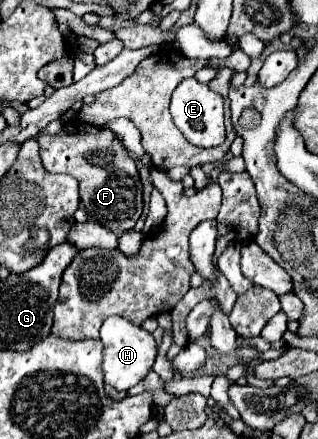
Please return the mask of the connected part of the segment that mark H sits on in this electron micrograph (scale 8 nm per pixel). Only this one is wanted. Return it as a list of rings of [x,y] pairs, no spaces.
[[[111,316],[103,322],[101,342],[105,346],[105,352],[103,352],[105,382],[111,384],[115,390],[129,390],[131,386],[141,382],[147,376],[147,372],[151,370],[157,350],[159,350],[151,332],[147,332],[143,326],[131,324],[129,320],[119,318],[119,316]]]

